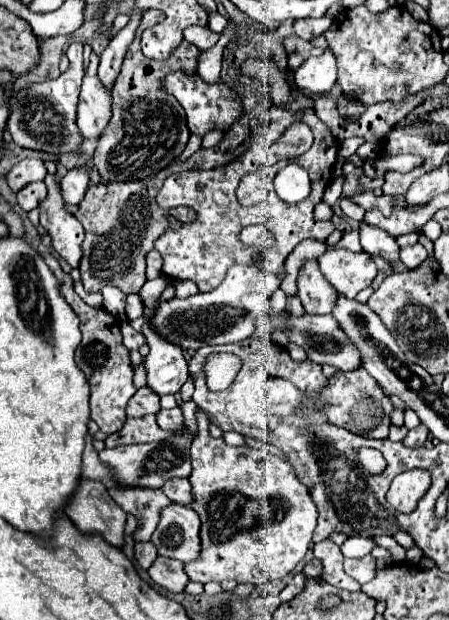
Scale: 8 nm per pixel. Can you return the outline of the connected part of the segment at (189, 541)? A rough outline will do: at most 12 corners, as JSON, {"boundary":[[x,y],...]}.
{"boundary":[[171,504],[151,542],[189,564],[201,554],[199,516]]}

